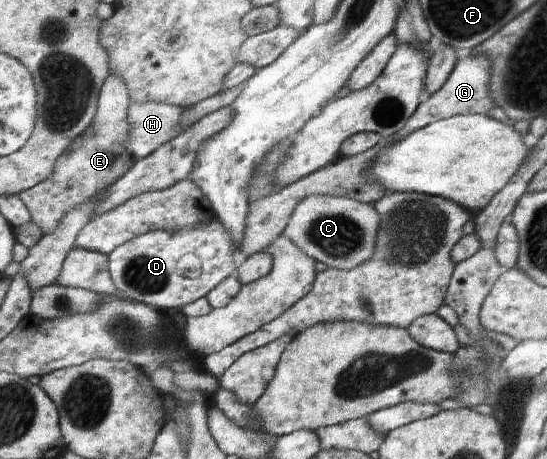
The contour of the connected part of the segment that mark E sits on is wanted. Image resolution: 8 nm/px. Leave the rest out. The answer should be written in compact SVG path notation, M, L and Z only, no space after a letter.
M110 72L100 88L92 123L65 149L49 179L19 193L19 198L31 213L31 221L39 225L44 236L58 229L64 216L92 200L136 163L136 157L127 148L131 130L128 119L130 104L126 86Z

